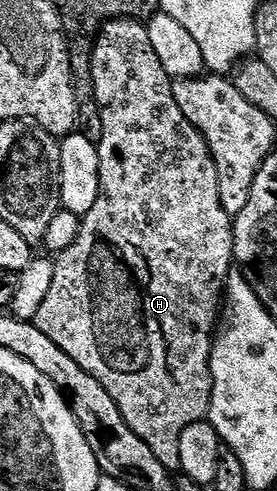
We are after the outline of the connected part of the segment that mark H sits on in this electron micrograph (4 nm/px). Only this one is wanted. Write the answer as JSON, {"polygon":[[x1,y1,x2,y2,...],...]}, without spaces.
{"polygon":[[109,19,100,28,92,45,92,80,98,109,102,117,102,137,98,144,100,158,100,196,94,201,94,209,80,220,80,235,70,249,59,252,54,262,54,282,42,309,38,309,35,324,42,333,54,341,63,353,72,357,91,377,98,381,102,388,110,393,114,404,118,405,127,425,150,447,162,465,169,469,180,466,178,445,182,442,182,432,186,425,201,422,207,416,208,407,212,404,212,341,218,326,218,316,222,311,222,300,228,286,228,274,234,270,232,257,232,224,233,216,222,209,222,197,218,197,218,169,214,157,198,129,182,117,178,101,174,101,172,92,173,78,162,69,154,45,150,45,150,33,147,26,138,19]]}

